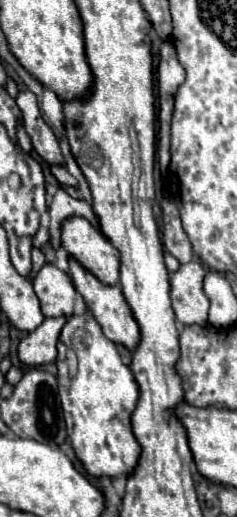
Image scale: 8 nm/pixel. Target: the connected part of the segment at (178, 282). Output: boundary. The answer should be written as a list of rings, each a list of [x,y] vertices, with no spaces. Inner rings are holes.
[[[200,262],[182,264],[178,272],[170,276],[170,298],[176,318],[182,324],[200,324],[208,320],[208,298],[202,292],[202,280],[206,270]]]

